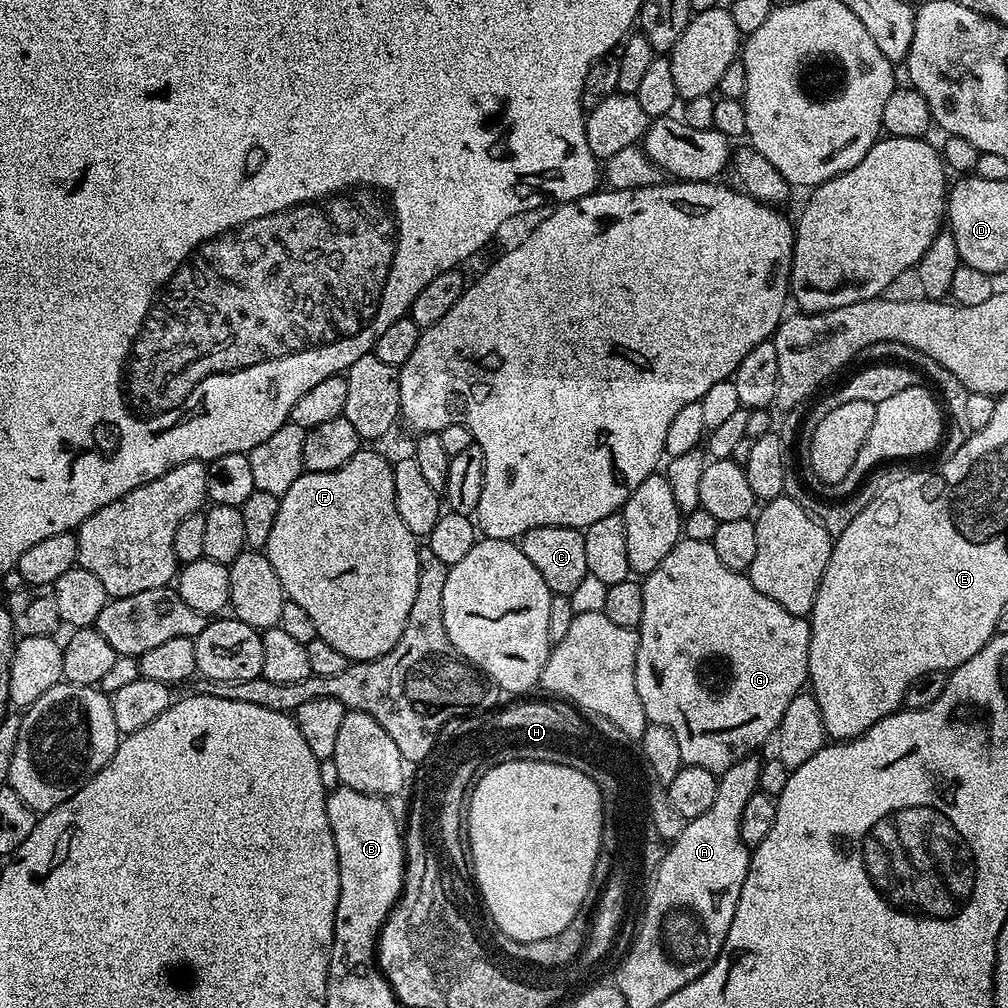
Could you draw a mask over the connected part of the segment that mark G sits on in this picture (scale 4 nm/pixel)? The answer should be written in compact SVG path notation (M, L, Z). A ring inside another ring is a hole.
M680 539L658 562L653 572L647 573L642 580L642 622L638 629L640 641L638 642L638 654L636 655L636 681L638 682L638 698L642 698L642 710L646 710L649 721L666 726L674 732L681 751L684 764L702 766L702 770L710 770L717 774L730 770L739 760L745 756L751 756L768 739L770 741L777 735L777 728L782 722L782 716L790 702L796 695L805 691L808 684L808 651L810 650L811 623L803 616L790 614L790 610L782 610L774 598L766 598L762 590L754 586L754 582L743 572L730 570L718 558L712 542L694 542L693 540Z

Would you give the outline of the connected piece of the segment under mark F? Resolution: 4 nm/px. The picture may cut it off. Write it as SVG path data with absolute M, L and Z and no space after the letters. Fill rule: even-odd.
M367 450L356 452L354 458L350 458L350 462L346 462L346 466L342 466L338 470L305 471L304 475L298 478L298 482L294 482L294 486L290 486L290 490L286 490L286 494L280 497L278 518L274 518L274 530L270 530L266 549L270 566L274 566L274 574L278 574L278 582L282 582L284 587L285 597L298 602L298 606L302 606L302 610L306 610L306 615L314 621L317 637L330 642L330 646L334 646L334 650L338 650L338 654L342 654L349 662L377 660L379 656L386 654L396 645L398 638L402 638L406 618L410 618L410 606L414 606L414 594L418 594L419 553L417 537L406 528L395 505L393 465L386 457L379 456L376 452L367 452Z

